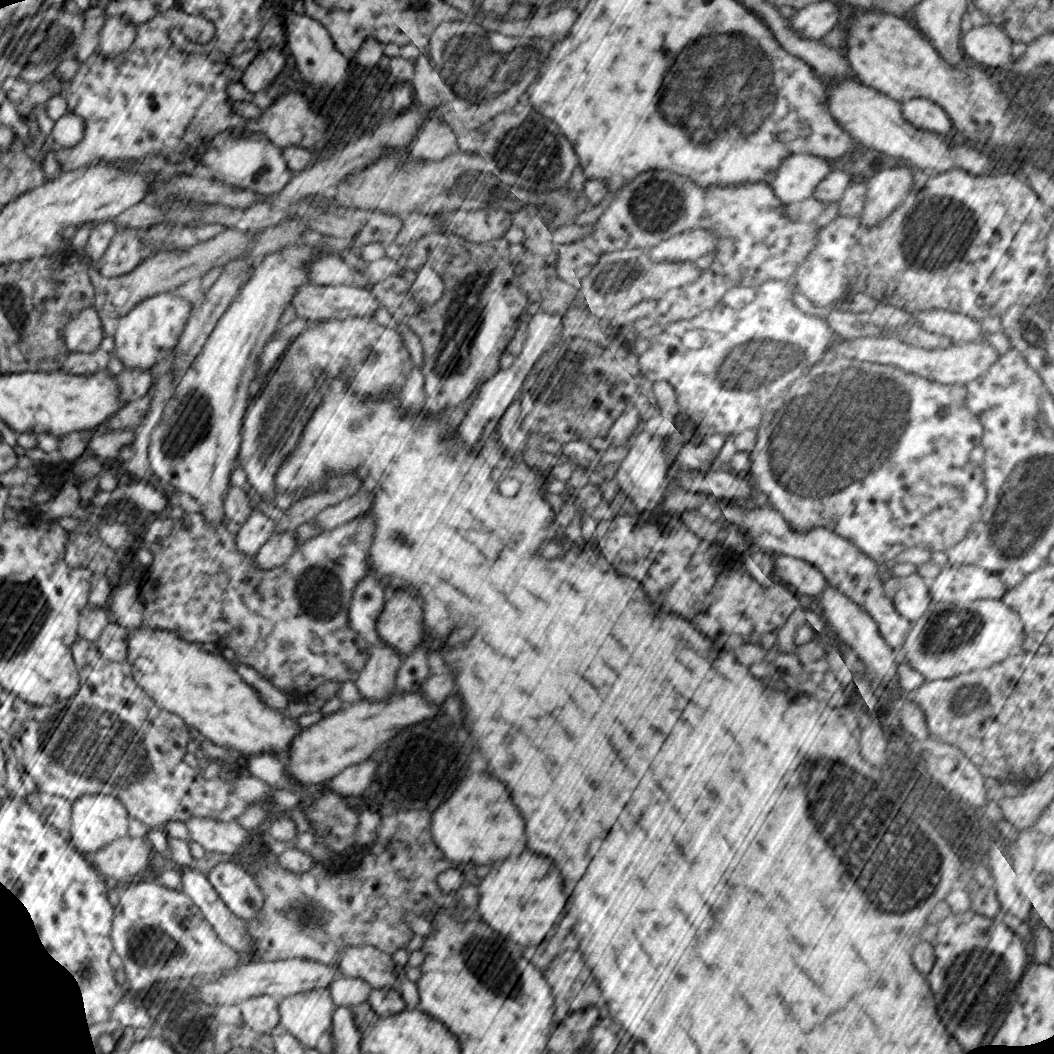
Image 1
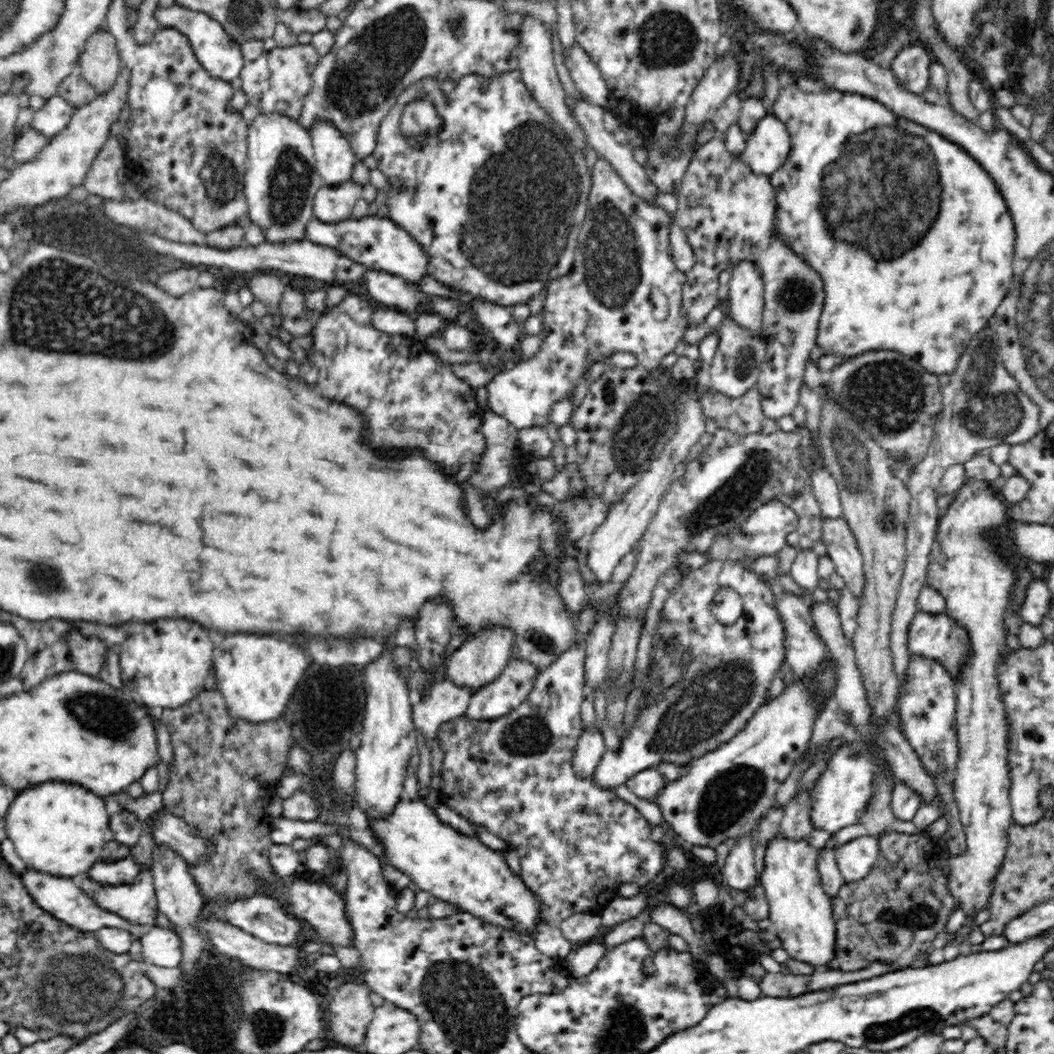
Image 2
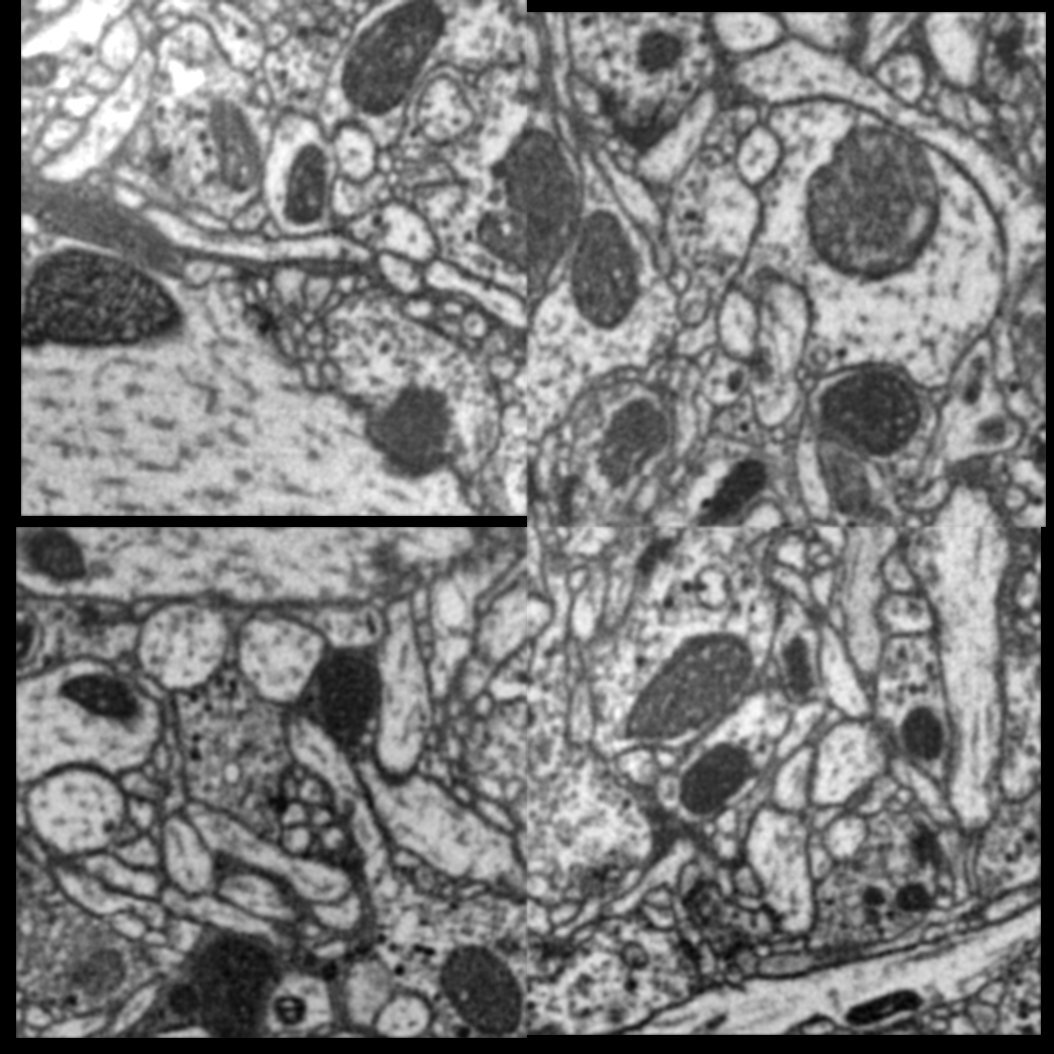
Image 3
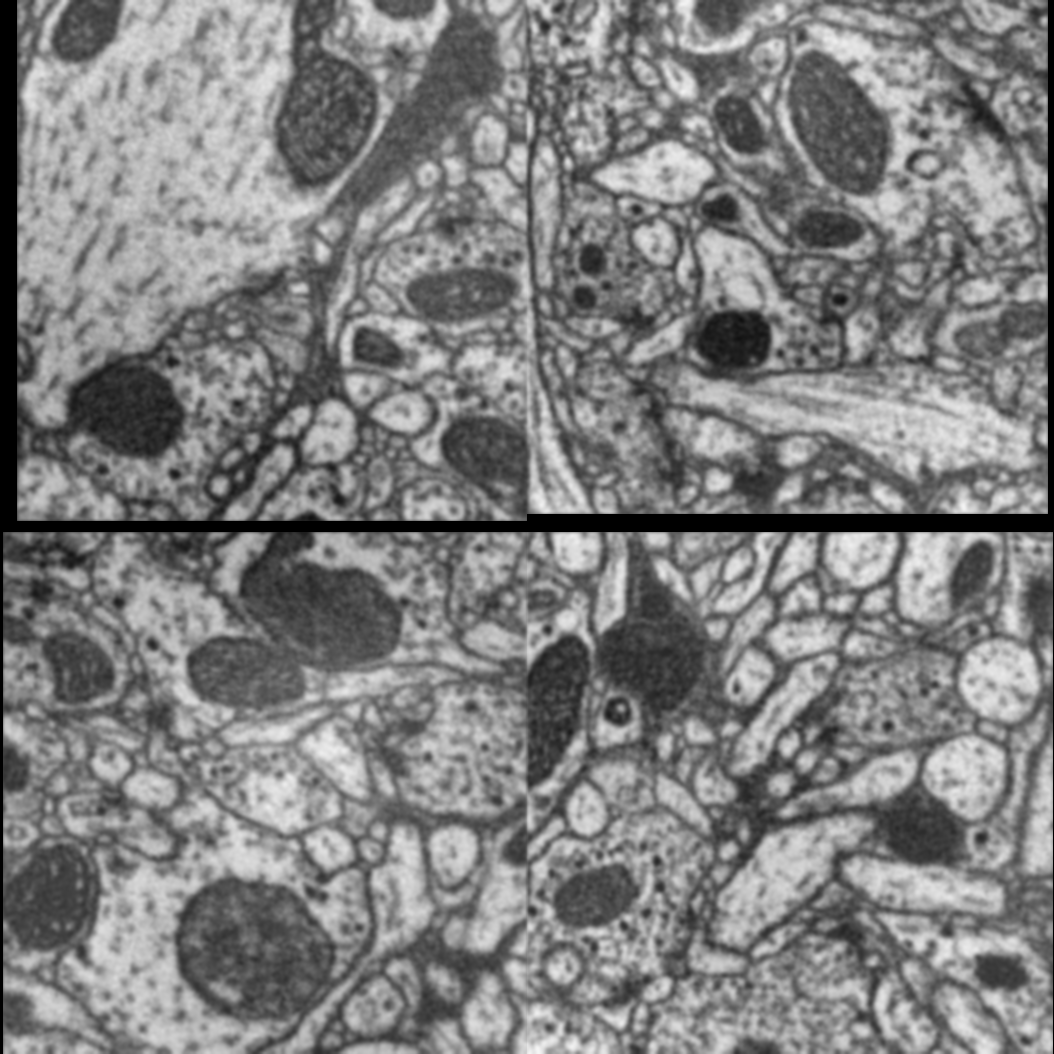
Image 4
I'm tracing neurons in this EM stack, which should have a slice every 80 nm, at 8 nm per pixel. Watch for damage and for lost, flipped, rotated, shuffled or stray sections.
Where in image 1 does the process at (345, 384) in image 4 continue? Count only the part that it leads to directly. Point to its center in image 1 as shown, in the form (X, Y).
(910, 600)

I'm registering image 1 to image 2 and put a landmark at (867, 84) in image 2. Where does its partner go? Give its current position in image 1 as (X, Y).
(822, 62)

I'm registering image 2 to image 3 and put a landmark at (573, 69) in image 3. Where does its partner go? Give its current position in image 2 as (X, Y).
(582, 57)

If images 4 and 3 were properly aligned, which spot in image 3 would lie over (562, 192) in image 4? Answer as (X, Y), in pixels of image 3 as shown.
(818, 939)

